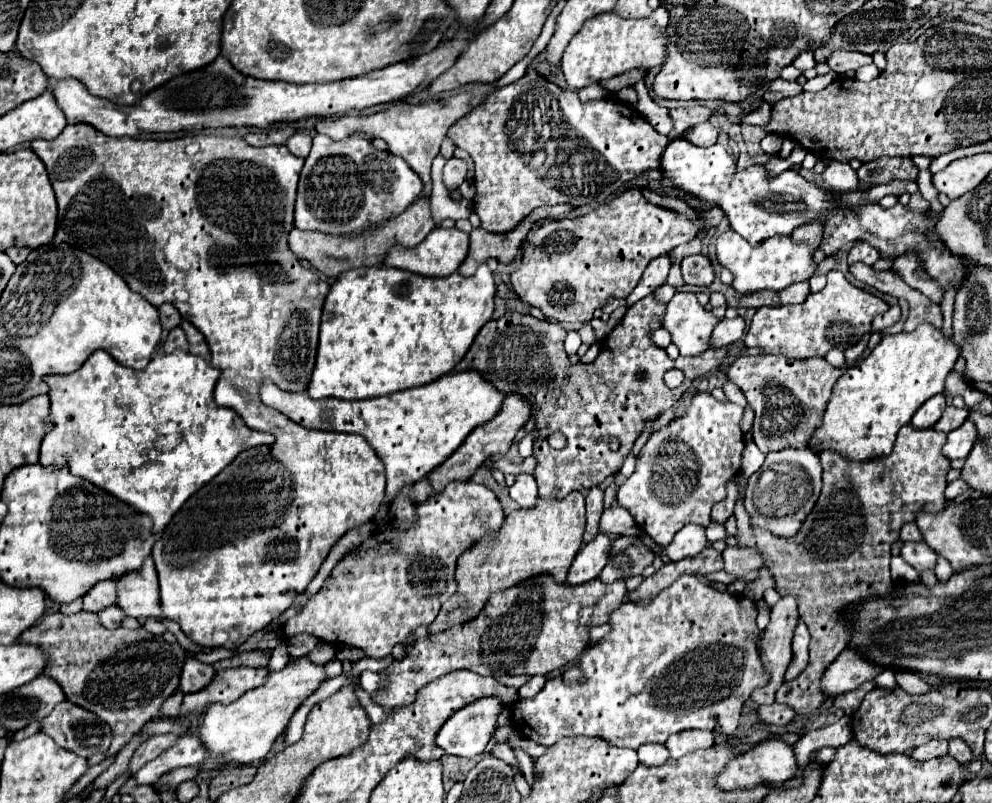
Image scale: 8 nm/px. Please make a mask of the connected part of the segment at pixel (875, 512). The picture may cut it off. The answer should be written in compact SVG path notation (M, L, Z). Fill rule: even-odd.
M907 424L899 430L893 452L879 460L857 464L837 452L821 452L823 490L813 512L793 538L779 538L767 530L753 528L743 500L737 500L735 538L739 546L761 550L765 566L775 576L777 592L797 598L799 616L811 634L809 666L797 680L785 682L777 690L775 700L779 704L791 706L797 714L809 714L827 700L823 688L819 688L819 676L851 640L851 632L839 624L839 612L847 604L855 604L855 600L867 600L867 596L889 596L893 586L889 576L891 544L899 540L901 526L913 522L919 512L939 514L947 504L943 492L951 466L941 452L945 440L947 434L943 432L933 428L917 430Z

